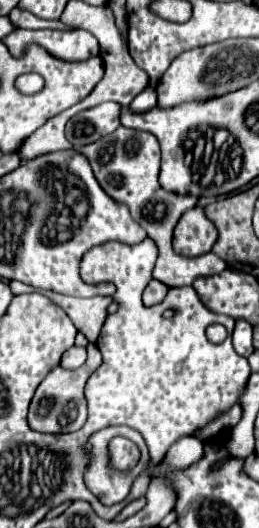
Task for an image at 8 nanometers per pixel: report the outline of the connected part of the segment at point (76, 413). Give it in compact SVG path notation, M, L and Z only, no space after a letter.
M89 343L86 347L87 359L82 365L84 371L50 371L48 377L38 385L36 395L30 403L30 413L28 413L28 425L34 431L40 433L72 433L78 431L86 423L86 397L84 397L84 385L86 379L98 369L102 355L96 344Z

